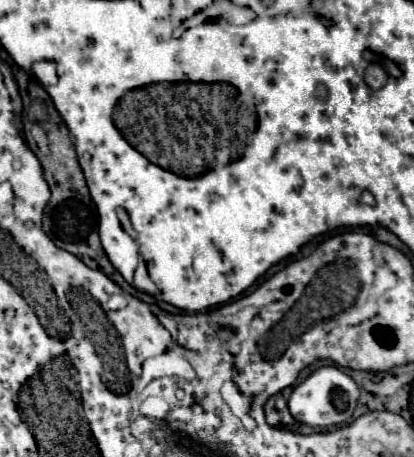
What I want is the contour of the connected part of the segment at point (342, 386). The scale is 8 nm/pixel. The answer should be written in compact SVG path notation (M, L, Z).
M321 366L315 372L311 372L299 386L295 386L289 398L289 410L293 418L299 422L325 428L349 420L357 400L359 400L359 386L349 374L345 374L337 366Z

